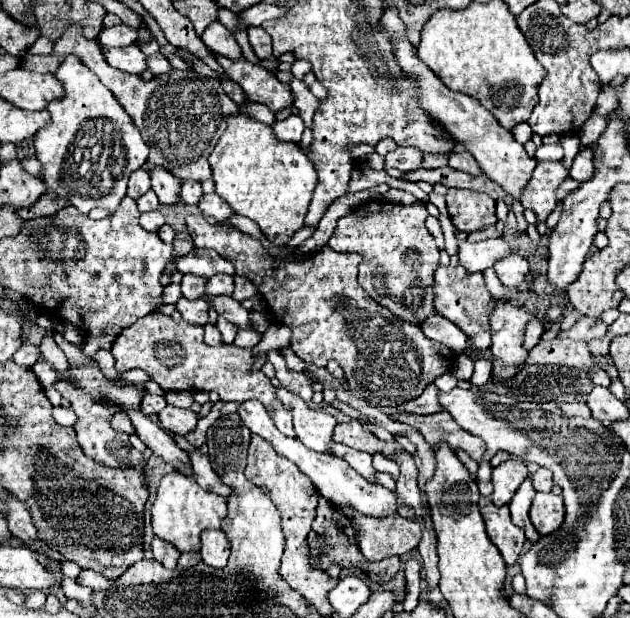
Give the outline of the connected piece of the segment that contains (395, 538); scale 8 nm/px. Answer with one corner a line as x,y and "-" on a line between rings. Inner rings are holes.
338,505
346,513
358,535
358,545
368,561
382,561
390,555
404,555
418,547
422,537
422,525
400,515
388,515
388,519
370,519
368,515
358,515
358,511

